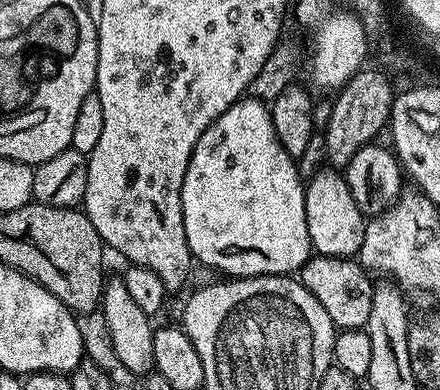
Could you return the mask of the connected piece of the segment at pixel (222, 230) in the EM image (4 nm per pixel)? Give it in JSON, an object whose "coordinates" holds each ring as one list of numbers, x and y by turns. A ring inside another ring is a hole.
{"coordinates":[[241,98,236,104,233,106,229,106,225,110,225,114,221,114,214,122,207,127,206,130,202,132,199,136,199,141,197,142,197,146,193,150,193,154,191,155,191,161,189,162,189,166,185,170,185,182,183,183,183,221,185,222,185,238,187,239,187,245,189,246,189,250,191,251,192,257,196,261,199,260,203,264,208,264,211,268,216,268,217,271,223,272,219,274,226,274,231,278,238,278,241,276,282,276,284,274,295,274,298,273,299,269,303,267,305,261,312,255,313,249,311,247,311,239,309,238,309,226,305,222,305,198,303,197,303,193,305,191,304,181,301,179,299,175,299,165,297,163,296,157,291,156,286,150,281,146,281,142,277,138,277,134,275,133,275,127,273,126,273,122,271,121,271,109,268,107,264,101,256,98]]}

